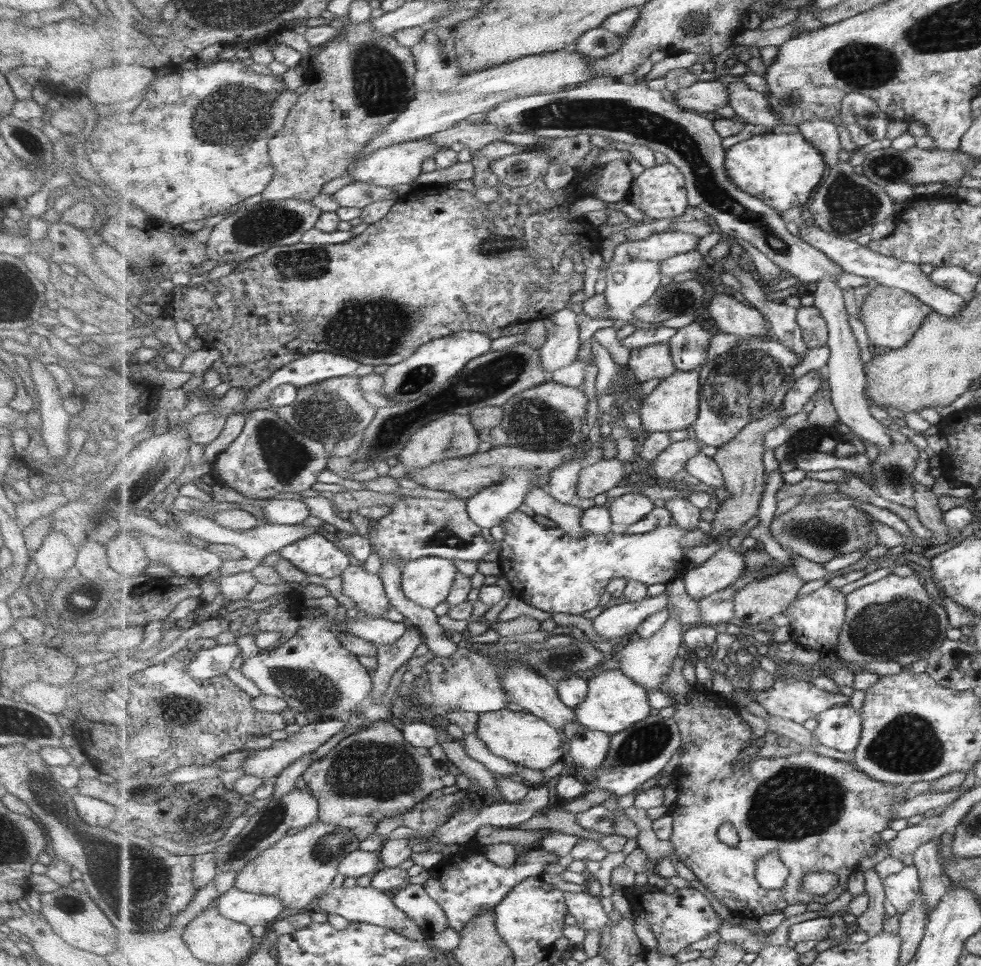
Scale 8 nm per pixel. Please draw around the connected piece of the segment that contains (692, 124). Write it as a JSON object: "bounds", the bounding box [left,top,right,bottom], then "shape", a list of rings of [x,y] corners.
{"bounds":[483,77,844,283],"shape":[[[613,77],[595,78],[587,82],[585,86],[569,88],[557,92],[557,94],[537,94],[527,98],[517,98],[503,102],[495,110],[483,113],[483,124],[497,125],[501,128],[509,127],[511,133],[530,133],[551,139],[560,139],[564,137],[598,134],[613,145],[624,146],[625,144],[639,144],[647,146],[656,152],[663,153],[668,158],[668,163],[672,163],[685,174],[687,178],[689,204],[697,207],[710,216],[713,216],[722,234],[727,234],[732,238],[742,238],[755,246],[760,252],[764,253],[773,263],[783,270],[799,278],[799,281],[817,283],[822,278],[828,276],[841,276],[844,268],[838,265],[824,251],[814,247],[812,243],[805,242],[801,237],[793,236],[781,214],[763,202],[756,195],[749,194],[741,190],[728,177],[727,167],[727,149],[724,146],[724,139],[717,133],[715,121],[710,116],[701,116],[689,110],[681,109],[674,102],[667,102],[661,92],[651,90],[647,82],[638,83],[633,86],[627,86]]]}

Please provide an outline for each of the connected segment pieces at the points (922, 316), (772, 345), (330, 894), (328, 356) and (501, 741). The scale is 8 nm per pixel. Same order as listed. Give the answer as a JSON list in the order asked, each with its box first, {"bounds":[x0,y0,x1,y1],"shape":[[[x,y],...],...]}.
[{"bounds":[860,285,934,350],"shape":[[[877,285],[873,291],[865,295],[866,301],[860,307],[860,320],[864,323],[869,342],[877,346],[885,346],[899,350],[909,344],[915,333],[924,325],[925,319],[934,311],[914,294],[901,288]]]},{"bounds":[693,336,800,448],"shape":[[[754,336],[738,340],[733,348],[703,365],[700,411],[693,424],[696,438],[719,448],[731,442],[751,421],[782,408],[787,393],[798,379],[793,372],[800,364],[797,355],[782,342],[773,340],[773,336]]]},{"bounds":[318,886,423,940],"shape":[[[355,886],[352,888],[336,887],[330,888],[318,902],[321,912],[325,914],[335,913],[341,915],[347,921],[359,921],[371,924],[376,924],[379,926],[388,926],[413,940],[423,939],[422,928],[408,915],[403,912],[394,901],[394,897],[387,893],[377,890],[372,886],[361,887]]]},{"bounds":[239,352,361,406],"shape":[[[313,352],[287,364],[267,381],[254,387],[248,394],[246,401],[239,406],[255,406],[261,404],[271,396],[279,386],[293,383],[303,388],[324,380],[339,377],[355,377],[361,368],[361,362],[349,356],[336,355],[334,352]]]},{"bounds":[476,710,567,770],"shape":[[[501,710],[480,714],[476,735],[501,758],[514,762],[516,766],[533,770],[547,770],[567,755],[565,741],[559,729],[535,714]]]}]

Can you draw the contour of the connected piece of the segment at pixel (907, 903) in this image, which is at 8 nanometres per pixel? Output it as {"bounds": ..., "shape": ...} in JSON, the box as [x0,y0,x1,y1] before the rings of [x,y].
{"bounds":[884,865,920,915],"shape":[[[905,865],[898,873],[884,879],[886,896],[902,915],[907,912],[920,895],[920,872],[912,865]]]}

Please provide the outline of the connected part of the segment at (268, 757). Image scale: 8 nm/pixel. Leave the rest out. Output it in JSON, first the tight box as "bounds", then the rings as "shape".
{"bounds":[239,719,347,782],"shape":[[[333,719],[320,723],[309,723],[308,725],[302,726],[297,734],[289,735],[286,739],[274,741],[271,748],[254,751],[251,756],[245,759],[244,763],[239,768],[244,770],[244,774],[254,774],[263,778],[264,781],[272,782],[297,759],[315,752],[319,746],[327,744],[333,736],[341,734],[345,726],[347,726],[347,721],[344,722]]]}

